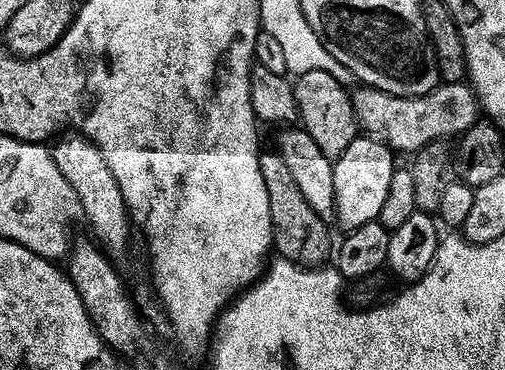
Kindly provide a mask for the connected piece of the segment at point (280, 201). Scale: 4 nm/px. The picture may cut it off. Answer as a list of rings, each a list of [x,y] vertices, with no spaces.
[[[278,152],[271,154],[262,153],[261,176],[265,178],[265,188],[269,190],[269,212],[273,220],[273,232],[275,233],[274,249],[278,257],[285,262],[291,262],[294,266],[302,266],[304,270],[318,270],[326,267],[327,262],[333,258],[333,242],[331,246],[332,227],[313,208],[309,208],[309,202],[301,196],[301,190],[293,181],[285,160]]]

